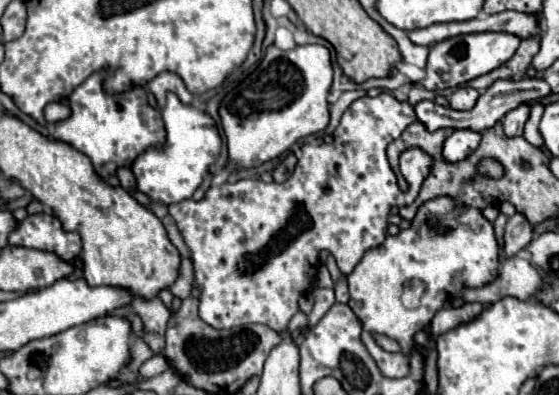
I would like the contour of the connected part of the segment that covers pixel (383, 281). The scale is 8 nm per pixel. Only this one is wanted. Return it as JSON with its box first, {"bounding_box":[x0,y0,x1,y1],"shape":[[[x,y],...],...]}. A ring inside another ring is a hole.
{"bounding_box":[347,199,499,377],"shape":[[[433,199],[425,205],[419,207],[413,223],[409,229],[401,231],[399,235],[389,235],[379,247],[369,249],[363,259],[359,261],[359,265],[353,269],[353,273],[347,277],[349,283],[349,307],[355,311],[355,315],[361,319],[361,323],[365,323],[365,331],[363,331],[363,343],[367,347],[367,351],[371,353],[371,357],[375,359],[379,371],[385,377],[407,377],[409,375],[409,357],[413,351],[413,337],[419,329],[427,327],[429,321],[433,319],[435,311],[439,311],[443,307],[443,303],[451,297],[457,295],[457,291],[467,285],[467,287],[481,287],[485,283],[489,283],[489,279],[493,279],[493,275],[497,275],[497,267],[499,267],[499,245],[493,233],[493,225],[483,219],[479,209],[471,209],[471,207],[457,207],[451,199]],[[411,281],[421,281],[425,285],[425,291],[421,295],[419,307],[405,307],[403,303],[403,293],[407,283]],[[371,333],[383,333],[391,339],[395,339],[401,345],[399,353],[387,353],[383,351],[373,339]]]}

